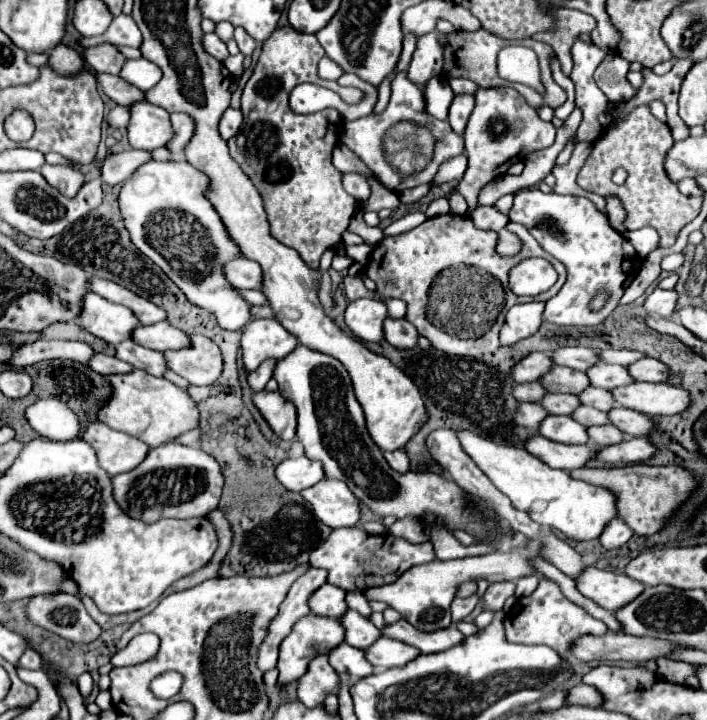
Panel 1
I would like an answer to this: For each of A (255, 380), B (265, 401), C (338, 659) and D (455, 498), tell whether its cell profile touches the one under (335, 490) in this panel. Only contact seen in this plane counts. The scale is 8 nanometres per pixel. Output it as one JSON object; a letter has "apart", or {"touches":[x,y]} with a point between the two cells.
{"A":"apart","B":"apart","C":"apart","D":{"touches":[347,486]}}

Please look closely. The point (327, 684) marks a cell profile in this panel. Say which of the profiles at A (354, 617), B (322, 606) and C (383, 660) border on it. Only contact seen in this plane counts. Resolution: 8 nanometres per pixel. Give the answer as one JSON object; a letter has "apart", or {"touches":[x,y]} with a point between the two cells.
{"A":"apart","B":"apart","C":"apart"}

